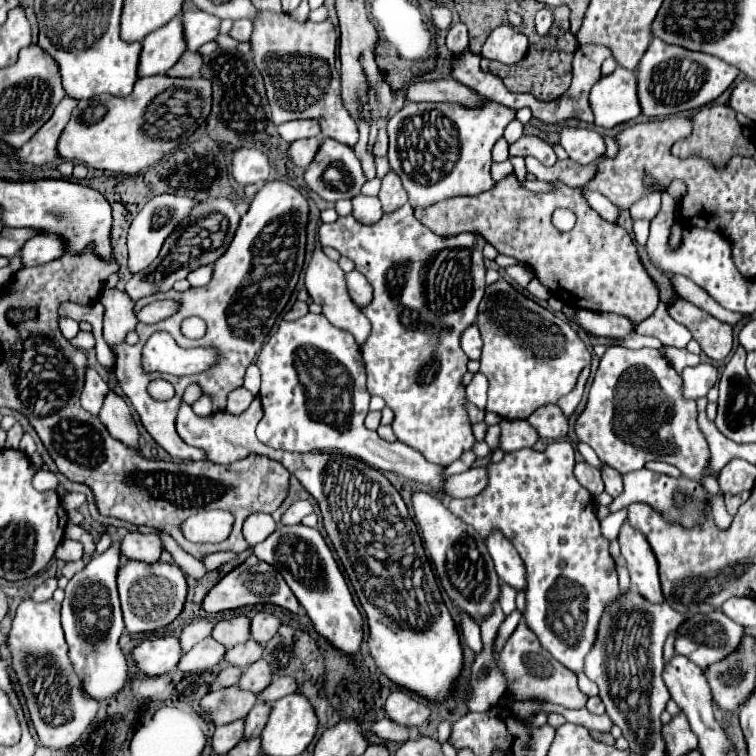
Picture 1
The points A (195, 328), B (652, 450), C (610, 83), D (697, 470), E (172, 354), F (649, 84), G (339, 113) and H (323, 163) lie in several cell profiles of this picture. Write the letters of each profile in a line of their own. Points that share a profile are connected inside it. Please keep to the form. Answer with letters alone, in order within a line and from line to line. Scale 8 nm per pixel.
A
B D
C
E
F
G
H

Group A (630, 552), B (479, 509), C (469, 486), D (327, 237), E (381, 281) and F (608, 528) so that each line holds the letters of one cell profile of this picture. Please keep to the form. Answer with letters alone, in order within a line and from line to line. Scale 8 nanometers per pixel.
A
B
C
D E
F

